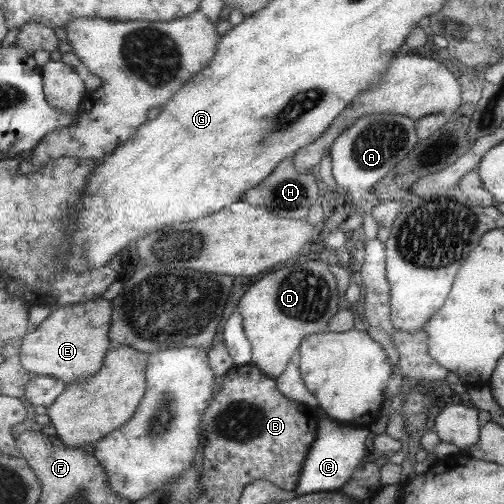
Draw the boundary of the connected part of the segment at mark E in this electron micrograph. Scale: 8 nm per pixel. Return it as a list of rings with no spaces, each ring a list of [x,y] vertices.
[[[112,301],[75,303],[52,308],[47,320],[31,330],[22,344],[22,365],[34,376],[56,377],[67,386],[82,378],[91,378],[106,364],[106,358],[114,347],[110,337],[114,304]]]

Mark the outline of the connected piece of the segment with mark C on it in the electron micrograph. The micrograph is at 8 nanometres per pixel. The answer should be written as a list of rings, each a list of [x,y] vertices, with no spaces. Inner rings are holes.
[[[327,417],[318,419],[317,436],[310,445],[306,460],[302,465],[300,479],[293,492],[296,496],[313,492],[337,491],[347,484],[353,470],[361,464],[363,454],[366,454],[366,439],[369,430],[357,430],[357,428],[345,428],[339,426],[337,421],[331,422]]]

